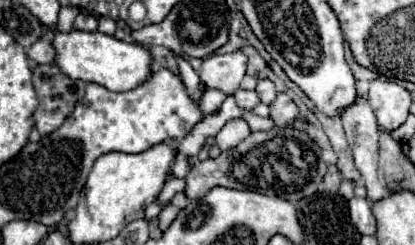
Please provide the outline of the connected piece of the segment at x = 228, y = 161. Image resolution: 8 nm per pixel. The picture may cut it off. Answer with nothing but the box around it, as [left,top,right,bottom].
[184,127,318,203]

